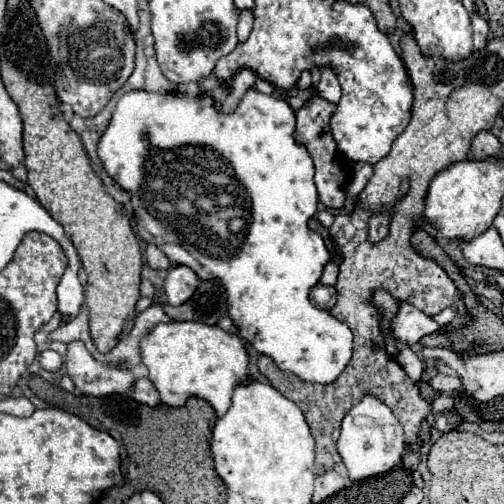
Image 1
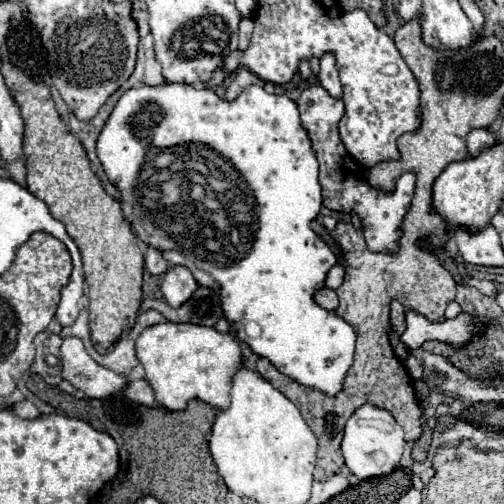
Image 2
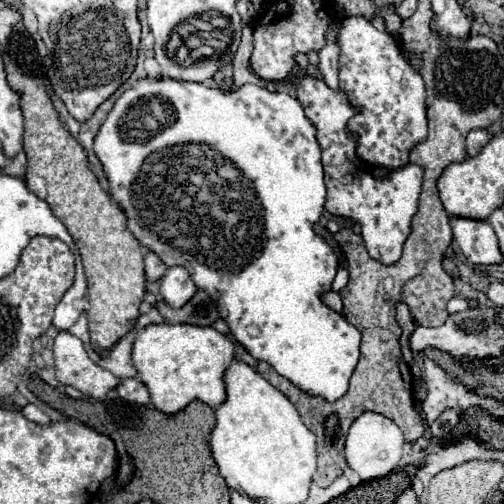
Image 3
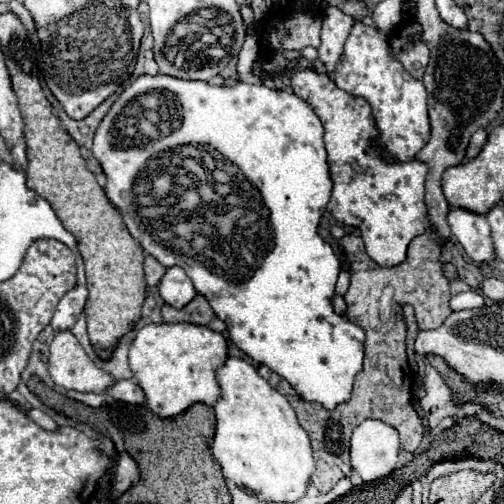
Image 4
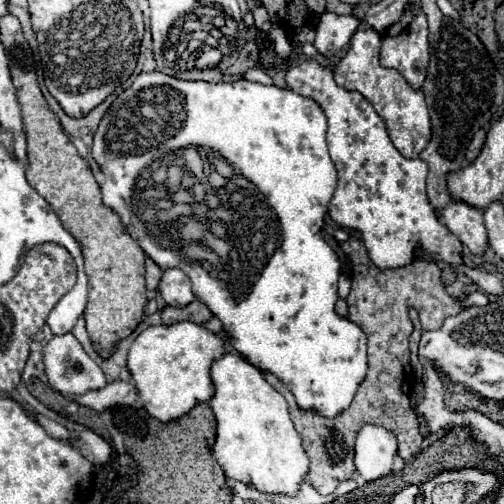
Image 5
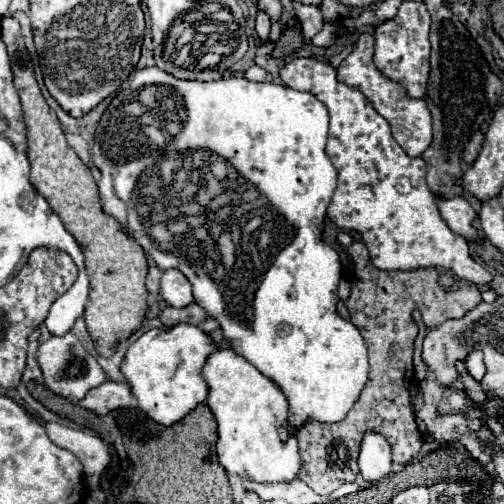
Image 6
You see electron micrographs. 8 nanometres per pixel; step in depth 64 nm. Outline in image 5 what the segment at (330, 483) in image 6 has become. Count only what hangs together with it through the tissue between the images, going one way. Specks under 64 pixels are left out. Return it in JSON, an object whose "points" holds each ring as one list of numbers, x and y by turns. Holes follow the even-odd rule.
{"points":[[350,238,348,242,342,244,342,250,352,262,352,290,346,298,348,310,350,310,348,318,354,324,358,324,368,336,368,376,364,384,360,384,350,408,332,420,318,416,316,412,310,412,310,410,304,412,296,406,294,396,286,390,286,386,276,376,264,374,266,380,290,404,290,416,292,416,294,428,302,436,304,450,310,458,310,472,306,474,304,482,314,486,320,494,332,494,340,482,350,480,354,476,356,472,354,444,356,444,358,430,366,424,384,426,388,432,392,432,398,440,398,456,402,460,410,460,420,452,422,434,418,430,418,418,416,418,416,412,412,412,410,396,408,396,410,378,414,376,410,368,410,344,408,344,408,338,414,326,408,316,408,310,418,308,424,330,440,328,450,314,458,314,462,310,462,306,456,302,460,300,460,296,458,298,448,296,444,284,440,282,440,268,434,262,416,260,404,268,380,270,372,264,372,260,368,258,366,246,360,240]]}

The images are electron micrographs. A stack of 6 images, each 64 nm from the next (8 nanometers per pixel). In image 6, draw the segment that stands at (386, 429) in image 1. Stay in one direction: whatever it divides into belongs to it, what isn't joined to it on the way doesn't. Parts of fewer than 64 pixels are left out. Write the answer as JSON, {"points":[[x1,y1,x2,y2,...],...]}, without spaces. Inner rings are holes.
{"points":[[374,432,364,434,358,458,362,478,370,484,376,484,390,474,390,464,392,464,392,452,388,440]]}

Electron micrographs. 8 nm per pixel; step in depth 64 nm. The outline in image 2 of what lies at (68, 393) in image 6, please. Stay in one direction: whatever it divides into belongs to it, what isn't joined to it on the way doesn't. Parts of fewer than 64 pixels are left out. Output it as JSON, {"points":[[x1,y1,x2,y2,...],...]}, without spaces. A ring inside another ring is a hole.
{"points":[[62,338,60,346,62,380,68,380,74,388,84,392,88,398,106,398,124,388,126,378,94,362,80,338]]}

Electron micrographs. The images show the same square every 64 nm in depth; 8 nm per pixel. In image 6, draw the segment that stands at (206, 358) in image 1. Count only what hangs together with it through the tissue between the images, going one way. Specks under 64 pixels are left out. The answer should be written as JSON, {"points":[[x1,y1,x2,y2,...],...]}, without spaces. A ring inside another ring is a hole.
{"points":[[176,324,172,328,154,328,144,332,126,352,120,370,132,396,138,400,138,408,162,426,172,426,182,420,196,404,204,402,208,388,200,376,204,360,216,350,206,332,192,324]]}

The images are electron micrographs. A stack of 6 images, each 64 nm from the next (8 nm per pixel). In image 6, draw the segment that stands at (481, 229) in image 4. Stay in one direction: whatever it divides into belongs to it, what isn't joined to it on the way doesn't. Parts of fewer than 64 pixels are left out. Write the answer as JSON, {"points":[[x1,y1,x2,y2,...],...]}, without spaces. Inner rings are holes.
{"points":[[438,198,436,204,442,218,452,228,452,232,466,236,468,240,478,240,476,230,472,228,472,220,476,212,464,198]]}

